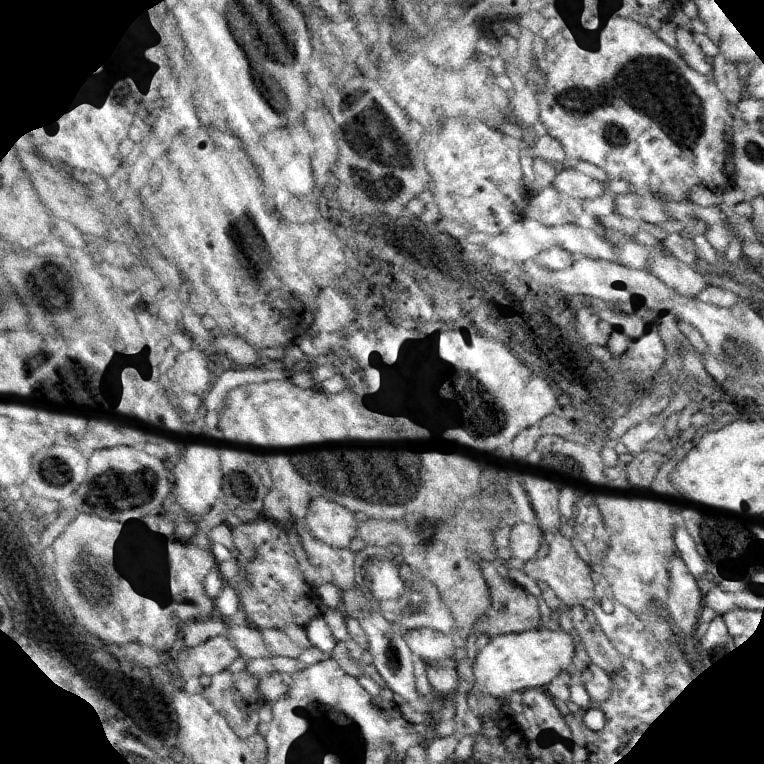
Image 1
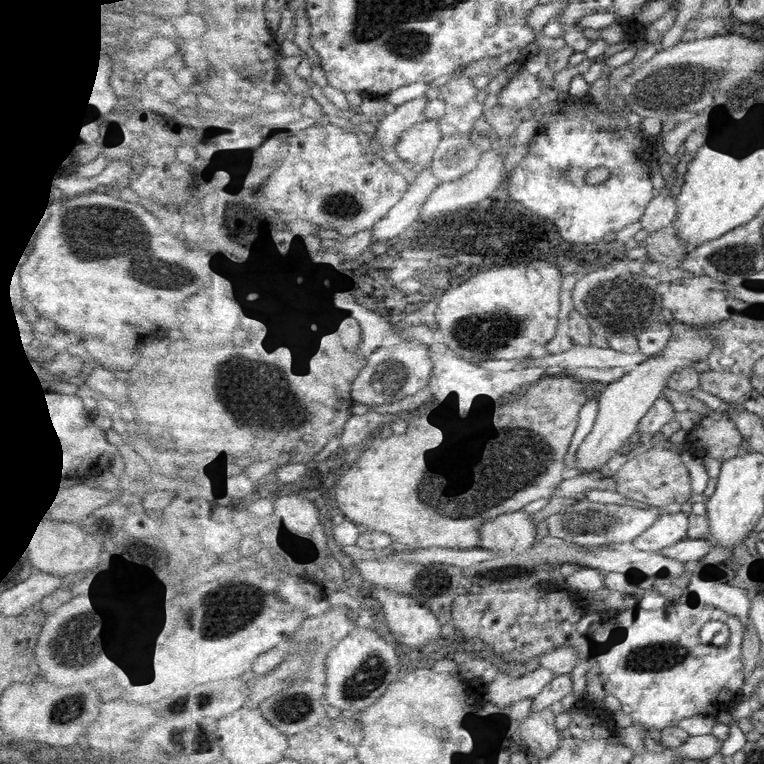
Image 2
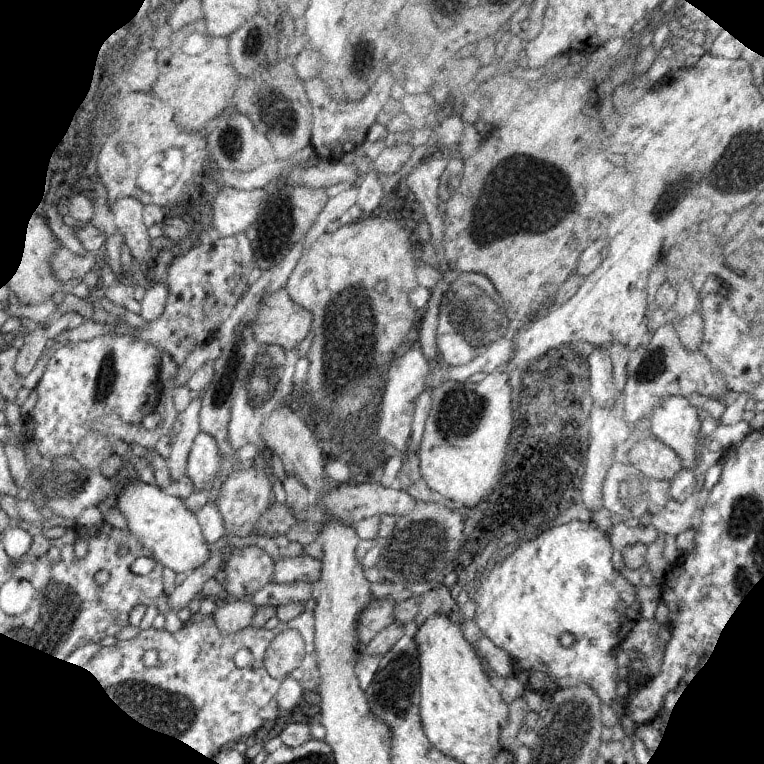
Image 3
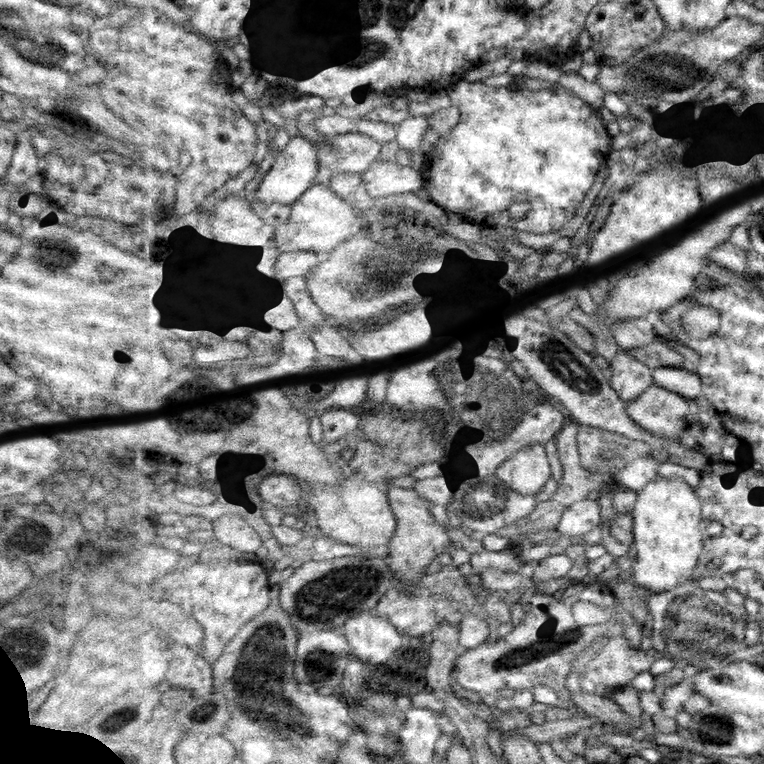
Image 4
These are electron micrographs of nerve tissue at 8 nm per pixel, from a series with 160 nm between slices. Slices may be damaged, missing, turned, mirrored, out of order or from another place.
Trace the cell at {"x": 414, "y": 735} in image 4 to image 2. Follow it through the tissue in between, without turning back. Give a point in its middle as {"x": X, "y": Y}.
{"x": 506, "y": 691}

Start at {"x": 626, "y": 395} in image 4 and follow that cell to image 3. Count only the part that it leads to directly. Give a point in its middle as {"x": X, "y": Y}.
{"x": 301, "y": 568}

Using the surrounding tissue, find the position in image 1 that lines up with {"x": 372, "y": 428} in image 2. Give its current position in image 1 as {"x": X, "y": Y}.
{"x": 299, "y": 379}

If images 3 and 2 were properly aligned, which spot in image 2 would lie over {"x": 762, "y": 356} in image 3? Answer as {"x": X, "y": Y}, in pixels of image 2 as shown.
{"x": 271, "y": 115}

